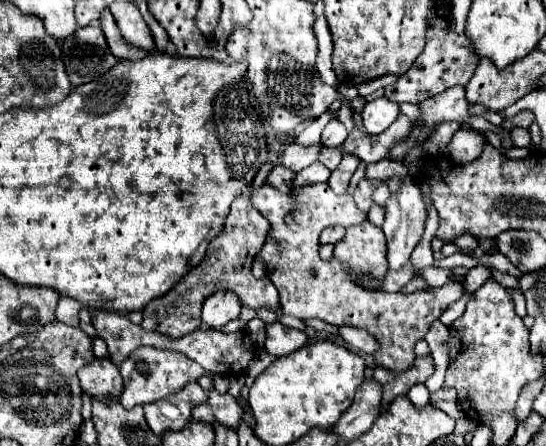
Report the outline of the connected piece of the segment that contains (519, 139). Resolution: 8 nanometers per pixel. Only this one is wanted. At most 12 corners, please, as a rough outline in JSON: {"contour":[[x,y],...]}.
{"contour":[[516,127],[510,139],[516,147],[530,145],[528,129]]}

